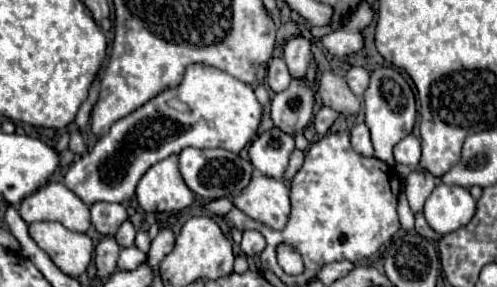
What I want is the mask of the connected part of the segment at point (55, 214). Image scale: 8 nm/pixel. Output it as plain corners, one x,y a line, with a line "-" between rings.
60,182
40,186
22,200
18,212
26,224
54,220
72,232
86,232
90,228
90,208

